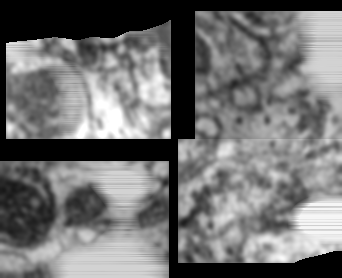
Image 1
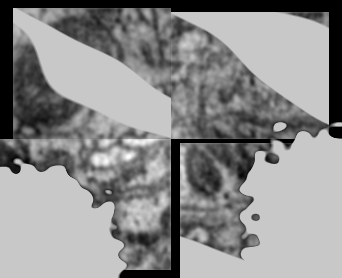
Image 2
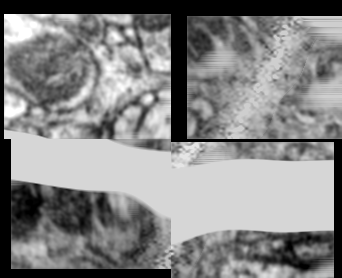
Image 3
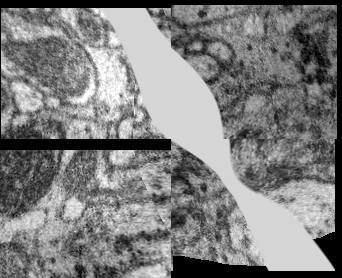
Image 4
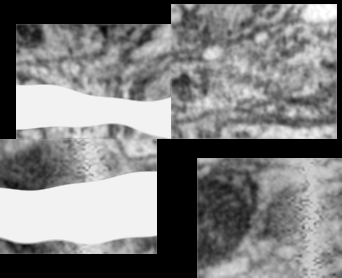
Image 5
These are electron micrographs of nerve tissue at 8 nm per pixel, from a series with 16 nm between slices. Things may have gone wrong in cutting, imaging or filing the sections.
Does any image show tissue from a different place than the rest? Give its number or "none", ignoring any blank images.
none

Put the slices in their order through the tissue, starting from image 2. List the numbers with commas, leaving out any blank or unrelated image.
2, 3, 5, 1, 4

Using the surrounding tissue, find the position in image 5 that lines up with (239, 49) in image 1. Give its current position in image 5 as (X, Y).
(73, 30)

